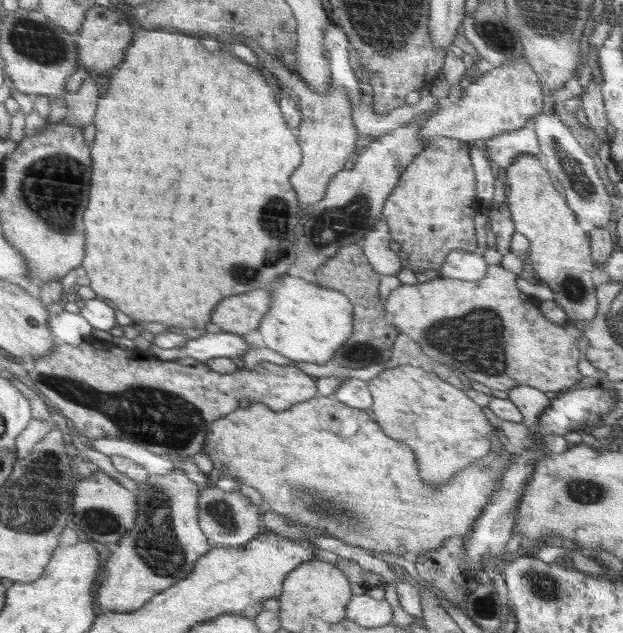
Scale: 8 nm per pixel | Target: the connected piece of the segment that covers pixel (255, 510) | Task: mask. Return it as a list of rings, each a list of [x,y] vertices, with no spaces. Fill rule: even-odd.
[[[216,486],[201,488],[199,492],[199,525],[214,547],[232,548],[246,545],[265,529],[264,513],[260,513],[261,506],[253,505],[244,493],[236,490],[227,492]]]

